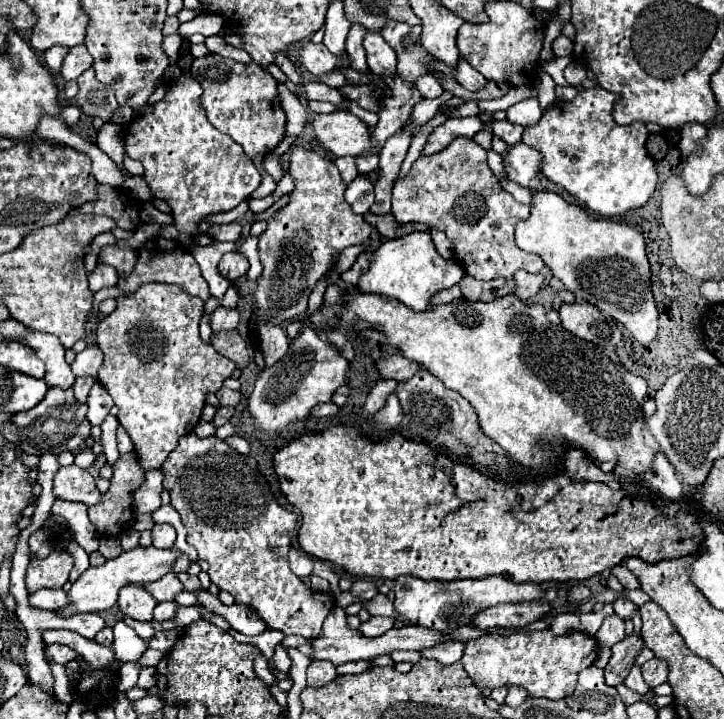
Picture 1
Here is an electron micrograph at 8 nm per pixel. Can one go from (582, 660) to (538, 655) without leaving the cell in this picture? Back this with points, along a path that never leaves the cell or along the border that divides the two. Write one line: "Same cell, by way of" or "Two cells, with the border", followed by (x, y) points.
Same cell, by way of (576, 661), (568, 655)

